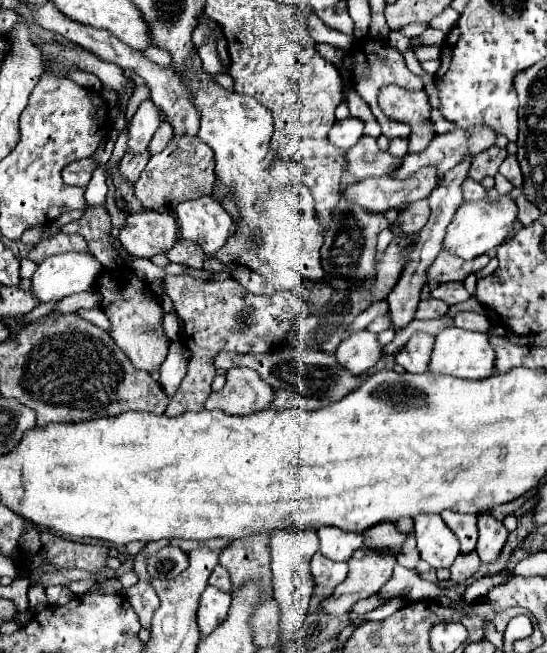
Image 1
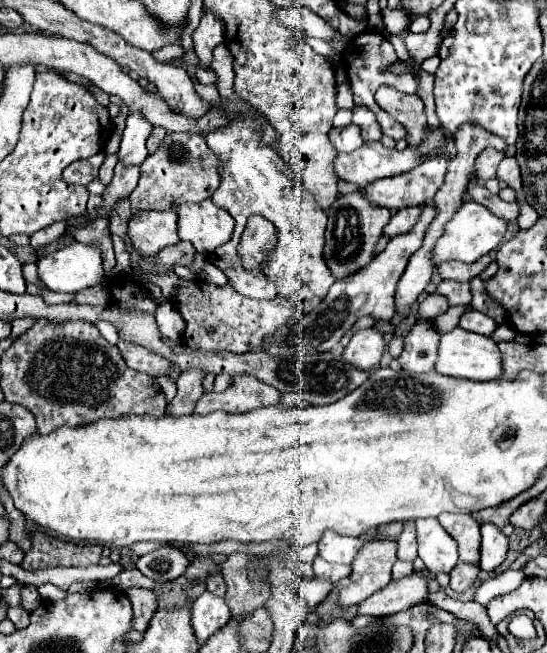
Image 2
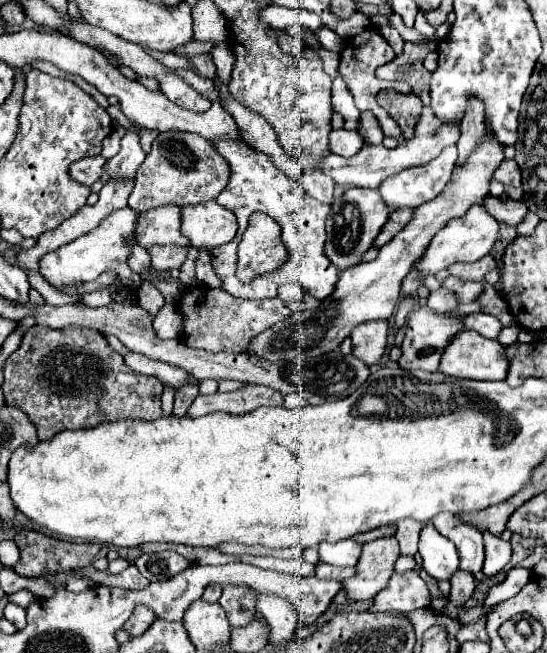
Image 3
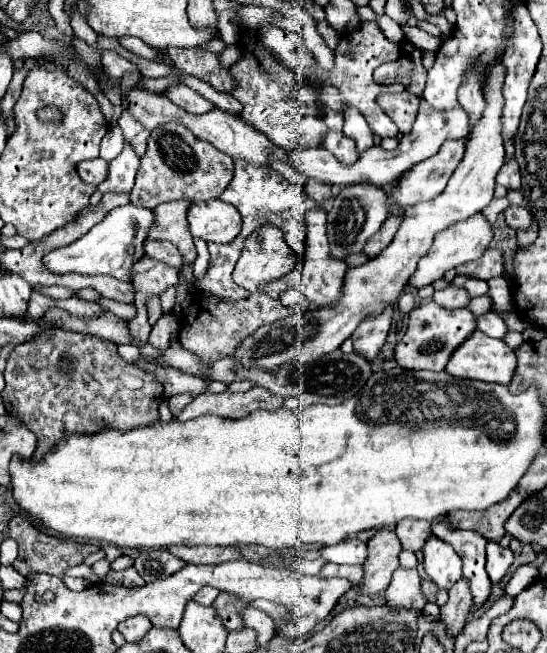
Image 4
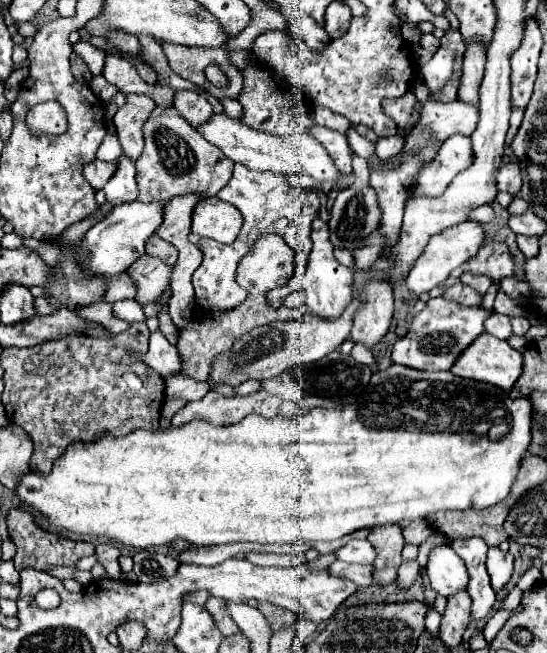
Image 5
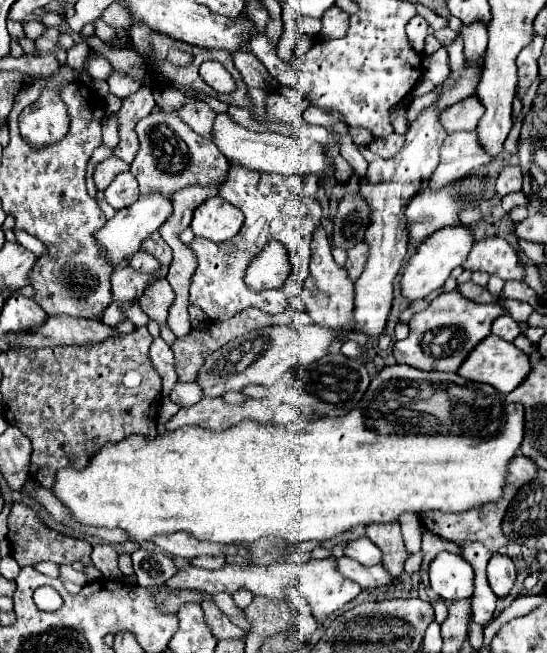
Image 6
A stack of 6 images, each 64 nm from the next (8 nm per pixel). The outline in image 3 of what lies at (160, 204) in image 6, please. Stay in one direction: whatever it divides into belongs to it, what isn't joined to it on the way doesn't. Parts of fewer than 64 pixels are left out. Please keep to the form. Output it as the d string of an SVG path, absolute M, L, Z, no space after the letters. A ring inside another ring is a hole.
M120 208L114 210L110 216L106 216L98 228L92 232L76 238L74 242L60 246L58 250L48 252L40 260L40 274L52 284L52 286L76 286L78 282L92 282L96 280L102 272L116 272L122 284L138 288L140 286L140 276L128 266L128 258L132 252L132 246L136 244L136 222L138 222L140 212L132 208Z

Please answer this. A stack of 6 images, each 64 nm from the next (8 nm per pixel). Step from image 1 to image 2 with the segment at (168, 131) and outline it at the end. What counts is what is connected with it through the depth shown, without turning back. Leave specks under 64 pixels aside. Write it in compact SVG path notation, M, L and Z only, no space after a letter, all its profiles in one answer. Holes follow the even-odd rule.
M154 128L152 130L152 134L148 136L148 144L146 144L146 148L148 148L148 152L152 154L152 152L156 152L156 148L158 148L158 144L164 140L164 136L166 136L168 132L164 130L164 128Z

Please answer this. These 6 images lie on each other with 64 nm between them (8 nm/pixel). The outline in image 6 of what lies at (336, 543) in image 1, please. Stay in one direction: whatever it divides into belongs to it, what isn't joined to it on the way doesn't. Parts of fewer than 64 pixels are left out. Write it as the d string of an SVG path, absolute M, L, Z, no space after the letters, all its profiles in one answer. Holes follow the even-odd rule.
M358 538L352 540L346 548L346 556L358 560L362 566L374 566L374 564L382 564L382 552L380 548L370 542L368 538Z

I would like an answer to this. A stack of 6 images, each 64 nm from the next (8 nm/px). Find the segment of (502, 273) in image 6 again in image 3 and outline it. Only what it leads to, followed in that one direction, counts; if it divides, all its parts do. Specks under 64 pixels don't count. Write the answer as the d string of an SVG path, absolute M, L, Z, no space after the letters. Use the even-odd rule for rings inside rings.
M488 254L488 256L484 256L482 260L472 262L472 264L454 264L454 266L448 268L448 272L450 272L452 276L462 278L462 280L478 280L478 282L482 282L484 276L486 276L490 270L494 270L494 268L496 268L496 260L494 260L492 254Z

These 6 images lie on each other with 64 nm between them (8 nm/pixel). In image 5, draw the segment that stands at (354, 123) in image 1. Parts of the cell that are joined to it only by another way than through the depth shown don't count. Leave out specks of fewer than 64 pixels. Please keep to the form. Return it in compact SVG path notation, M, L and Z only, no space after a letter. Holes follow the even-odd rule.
M312 126L308 130L308 134L314 136L328 150L336 168L340 168L340 174L352 172L352 164L350 164L352 162L352 150L350 150L350 144L348 144L344 134L334 132L330 128L324 128L324 126Z

